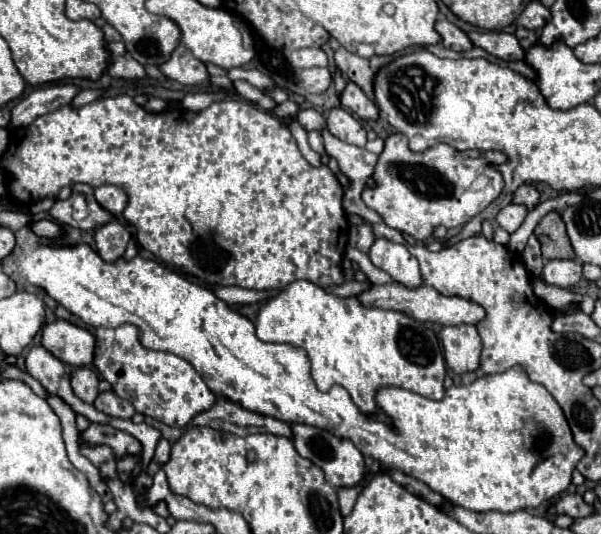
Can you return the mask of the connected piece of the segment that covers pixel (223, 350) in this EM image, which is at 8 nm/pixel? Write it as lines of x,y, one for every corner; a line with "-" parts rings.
37,244
33,250
29,250
25,256
21,256
19,264
17,264
17,272
33,286
41,286
53,300
57,300
61,306
65,306
71,314
79,316
87,326
93,328
117,328
121,324
133,324
139,328
141,332
141,344
149,350
165,350
165,352
171,352
171,354
177,354
179,358
187,360
203,378
203,382
209,386
209,390
217,396
217,400
231,400
231,402
237,402
239,406
245,406
245,410
253,410
257,414
265,414
265,416
271,416
271,418
277,418
285,424
309,424
309,426
315,426
315,428
321,428
321,430
327,430
331,432
333,436
341,438
341,440
349,440
357,446
357,450
365,456
371,456
375,458
377,462
381,462
383,466
389,466
389,468
397,468
401,470
403,474
415,478
415,480
421,480
423,484
427,484
433,492
441,494
443,498
451,500
453,504
457,506
463,506
467,510
473,510
473,512
489,512
489,510
499,510
499,512
513,512
513,510
523,510
523,508
537,508
539,504
563,494
567,490
567,486
571,484
571,472
575,470
577,462
583,458
583,450
573,442
573,436
571,436
571,430
569,430
569,424
563,416
563,410
561,406
555,402
555,398
537,382
531,382
525,368
523,366
513,366
511,370
507,372
501,372
501,374
489,374
489,376
481,376
477,378
473,384
469,386
451,386
443,400
429,400
421,394
415,394
415,392
409,392
409,390
403,390
403,388
395,388
395,386
389,386
389,388
381,388
377,390
375,394
375,404
377,404
377,410
383,412
385,416
389,416
389,422
379,422
379,420
371,420
367,418
351,400
349,392
335,384
331,388
331,392
323,394
317,390
313,378
311,378
311,370
308,355
305,354
303,348
299,346
293,346
293,344
269,344
269,342
261,342
255,334
253,334
253,322
235,312
227,302
219,300
209,288
203,288
191,280
187,280
185,276
173,272
171,268
163,266
161,262
157,260
149,260
149,258
143,258
143,256
135,256
133,260
125,260
125,258
119,258
115,262
105,262
89,244
77,244
77,246
45,246
45,244

